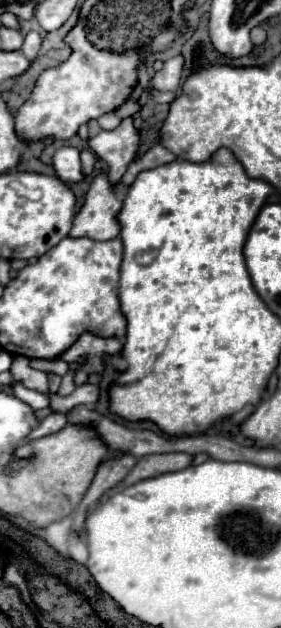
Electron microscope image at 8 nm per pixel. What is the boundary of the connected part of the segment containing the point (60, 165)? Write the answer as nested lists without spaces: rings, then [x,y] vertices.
[[[60,147],[52,157],[52,165],[64,183],[78,183],[84,177],[80,171],[80,151],[74,147]]]

